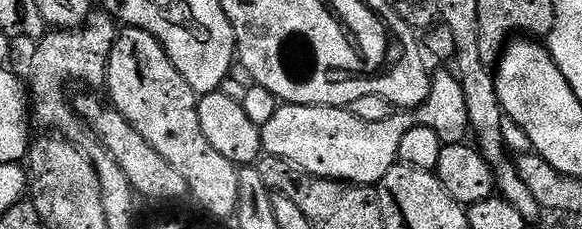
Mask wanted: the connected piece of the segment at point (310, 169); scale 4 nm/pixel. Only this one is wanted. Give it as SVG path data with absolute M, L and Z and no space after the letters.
M446 67L437 68L431 74L431 91L421 105L411 110L393 112L385 122L367 123L358 119L351 110L341 106L325 105L289 105L277 106L274 117L261 128L264 153L267 156L282 158L295 165L301 172L314 177L330 178L335 181L345 181L353 185L369 187L379 182L389 173L397 161L401 149L402 138L410 131L410 127L424 126L437 132L444 145L458 145L465 142L462 132L469 130L469 113L466 111L466 99L458 77Z

